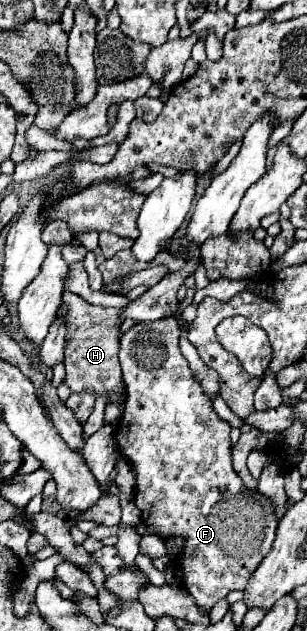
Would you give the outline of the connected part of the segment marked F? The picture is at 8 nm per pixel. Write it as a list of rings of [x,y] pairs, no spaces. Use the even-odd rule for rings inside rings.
[[[162,318],[162,320],[154,320],[154,322],[138,322],[134,324],[120,340],[120,366],[122,366],[122,380],[126,384],[126,402],[124,402],[124,416],[118,424],[116,430],[116,440],[118,440],[118,448],[122,452],[124,458],[128,458],[136,470],[136,506],[142,512],[142,522],[146,526],[150,526],[154,530],[154,534],[162,540],[168,538],[182,538],[182,550],[176,556],[174,564],[178,566],[178,570],[184,576],[186,588],[192,594],[192,598],[198,602],[198,606],[204,612],[210,612],[212,606],[222,600],[230,590],[244,590],[246,582],[250,580],[250,576],[254,574],[256,566],[262,562],[262,558],[270,552],[272,542],[274,542],[274,534],[276,534],[276,526],[278,526],[278,516],[276,516],[276,506],[270,498],[266,498],[260,492],[252,492],[244,486],[244,482],[240,480],[240,476],[234,472],[232,468],[232,460],[230,460],[230,424],[224,422],[210,404],[210,398],[204,394],[204,390],[200,388],[200,384],[194,380],[186,358],[180,352],[178,346],[178,338],[180,338],[180,328],[178,328],[178,320],[176,318]]]

